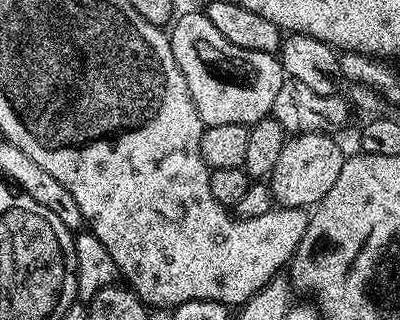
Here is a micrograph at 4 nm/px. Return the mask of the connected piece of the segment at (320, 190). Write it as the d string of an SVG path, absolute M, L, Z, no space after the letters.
M298 133L289 136L282 147L282 155L274 166L270 178L273 202L281 209L308 209L317 203L334 187L338 171L346 153L340 150L335 136L326 133Z

